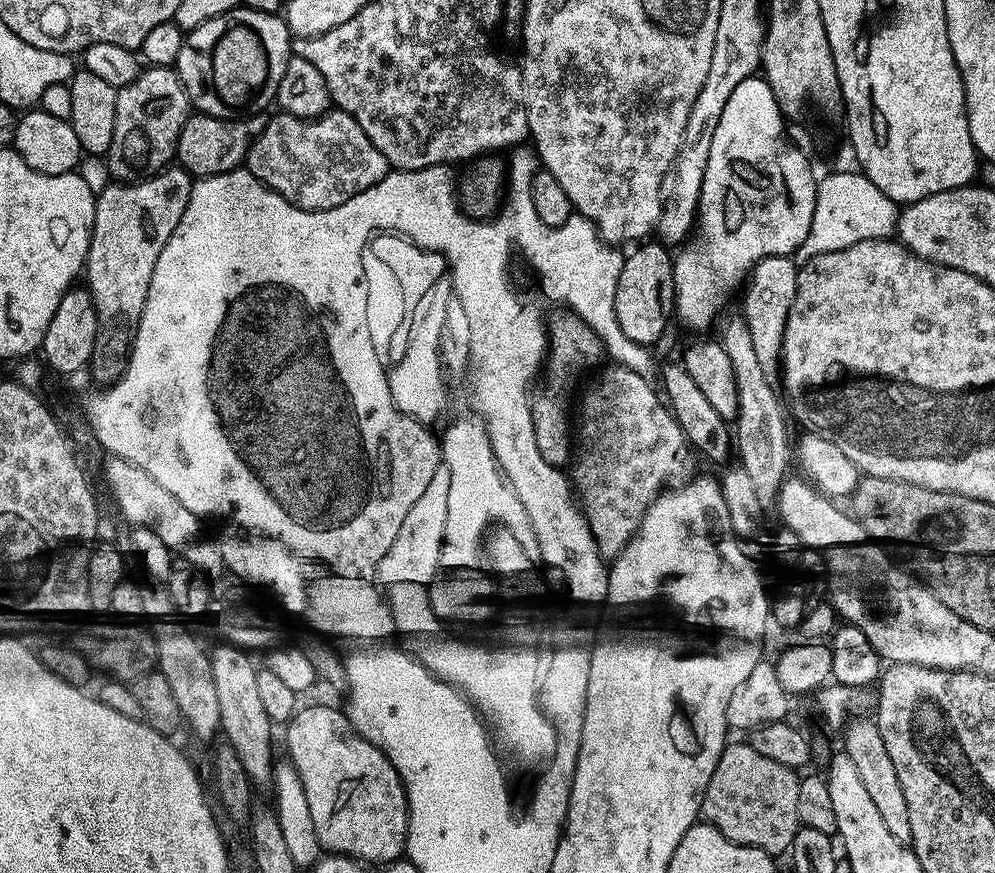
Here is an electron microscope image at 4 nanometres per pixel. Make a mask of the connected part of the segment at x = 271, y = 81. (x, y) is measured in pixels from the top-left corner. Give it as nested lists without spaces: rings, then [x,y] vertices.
[[[241,6],[231,8],[226,14],[218,14],[218,18],[210,18],[210,22],[202,22],[202,26],[187,33],[174,71],[184,83],[191,107],[197,113],[217,116],[223,120],[243,118],[263,113],[263,108],[275,101],[282,74],[286,74],[291,50],[292,40],[283,15],[259,12]]]

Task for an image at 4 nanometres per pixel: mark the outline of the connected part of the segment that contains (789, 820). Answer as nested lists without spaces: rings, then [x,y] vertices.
[[[732,742],[725,747],[722,758],[718,758],[718,766],[714,766],[714,774],[706,786],[704,799],[700,802],[700,811],[707,823],[716,825],[716,829],[735,844],[760,848],[769,854],[787,853],[792,847],[796,831],[802,826],[798,818],[800,781],[801,777],[793,769],[782,766],[782,762],[774,762],[774,758],[758,754],[758,750],[746,742]]]

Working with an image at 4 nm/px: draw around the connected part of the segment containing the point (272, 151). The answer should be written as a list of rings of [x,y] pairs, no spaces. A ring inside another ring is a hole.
[[[329,110],[313,121],[292,116],[289,112],[277,111],[275,115],[253,140],[246,168],[254,174],[254,178],[286,198],[295,208],[307,212],[325,212],[334,206],[342,206],[342,202],[350,202],[354,194],[370,190],[370,186],[382,182],[388,175],[390,165],[387,158],[374,146],[374,142],[370,142],[370,138],[366,138],[366,130],[362,130],[362,126],[358,126],[350,114]]]

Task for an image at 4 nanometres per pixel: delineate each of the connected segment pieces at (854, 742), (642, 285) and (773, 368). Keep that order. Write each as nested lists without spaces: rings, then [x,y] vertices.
[[[849,719],[842,735],[844,735],[842,751],[858,769],[858,778],[862,778],[862,786],[866,786],[866,794],[870,794],[874,806],[878,806],[878,814],[882,814],[882,822],[886,822],[886,827],[890,829],[890,834],[894,834],[894,838],[905,842],[911,841],[910,814],[906,814],[906,794],[902,794],[902,782],[898,782],[898,770],[894,770],[894,762],[890,762],[890,753],[886,750],[886,742],[882,742],[882,734],[875,719]]]
[[[644,242],[633,247],[636,249],[624,256],[624,265],[618,274],[618,290],[614,294],[614,314],[618,318],[618,326],[622,326],[622,334],[626,334],[630,342],[652,346],[652,343],[668,328],[668,315],[673,315],[676,291],[672,277],[673,253],[668,253],[671,251],[659,242],[648,243]]]
[[[767,256],[752,269],[746,280],[748,293],[744,296],[742,319],[747,325],[754,354],[758,354],[758,363],[762,365],[764,375],[772,378],[782,368],[782,345],[786,322],[794,306],[794,294],[798,286],[796,277],[798,265],[792,256]]]

